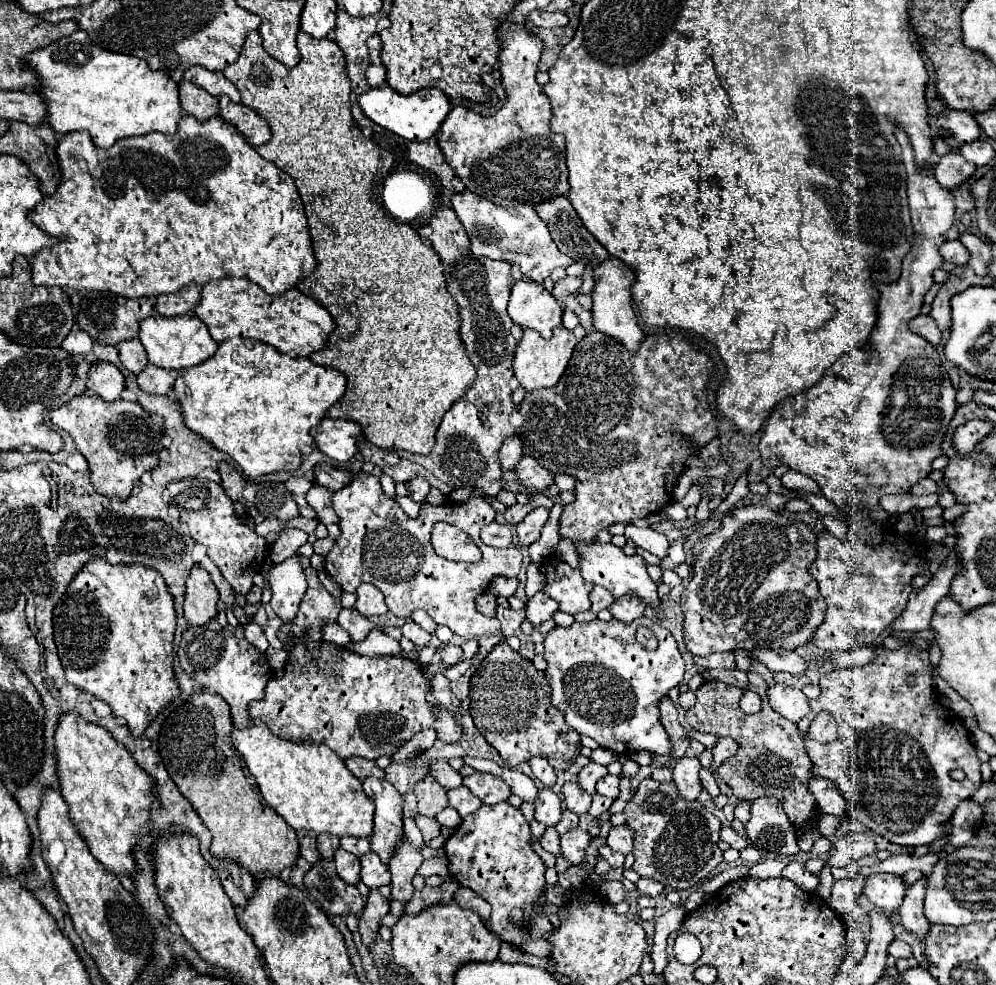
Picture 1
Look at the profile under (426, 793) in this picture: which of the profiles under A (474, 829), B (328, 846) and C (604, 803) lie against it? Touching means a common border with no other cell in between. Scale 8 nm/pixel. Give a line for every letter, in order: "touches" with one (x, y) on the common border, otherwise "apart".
A: apart
B: apart
C: apart

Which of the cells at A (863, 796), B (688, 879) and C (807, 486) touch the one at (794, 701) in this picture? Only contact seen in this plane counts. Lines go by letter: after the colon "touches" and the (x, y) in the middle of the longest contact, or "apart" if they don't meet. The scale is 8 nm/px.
A: touches (807, 713)
B: apart
C: apart

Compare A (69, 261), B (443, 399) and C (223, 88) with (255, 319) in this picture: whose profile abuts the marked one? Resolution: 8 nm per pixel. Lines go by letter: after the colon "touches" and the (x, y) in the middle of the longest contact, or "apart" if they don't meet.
A: touches (251, 282)
B: touches (323, 308)
C: apart

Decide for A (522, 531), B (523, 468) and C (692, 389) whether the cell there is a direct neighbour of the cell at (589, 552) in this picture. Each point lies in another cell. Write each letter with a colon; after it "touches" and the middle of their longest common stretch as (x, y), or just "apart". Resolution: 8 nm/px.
A: apart
B: apart
C: touches (584, 541)

